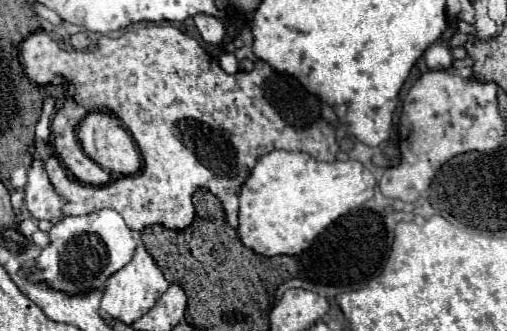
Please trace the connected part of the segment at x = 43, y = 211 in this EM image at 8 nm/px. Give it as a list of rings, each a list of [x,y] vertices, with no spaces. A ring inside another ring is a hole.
[[[33,160],[29,168],[29,182],[25,186],[25,204],[35,220],[49,220],[51,224],[57,224],[65,218],[63,206],[65,200],[55,192],[53,184],[47,178],[45,162]]]

